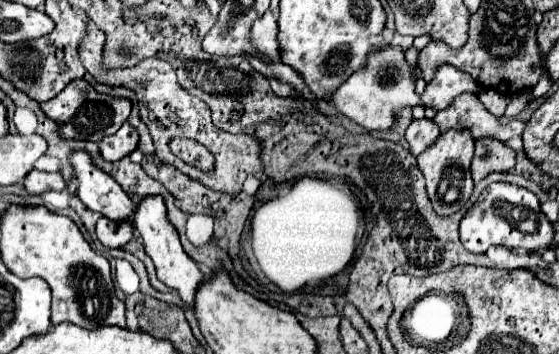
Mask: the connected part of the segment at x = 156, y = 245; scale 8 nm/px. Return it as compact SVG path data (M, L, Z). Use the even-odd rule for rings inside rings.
M145 197L141 201L141 205L135 209L133 215L133 225L139 231L143 245L145 245L145 253L153 259L155 269L157 269L157 279L161 283L165 283L169 289L175 289L179 293L179 297L183 299L185 305L193 307L193 299L195 293L199 289L199 285L203 283L203 275L197 267L197 263L183 251L181 241L177 231L173 229L173 225L167 221L165 217L165 203L161 197Z

